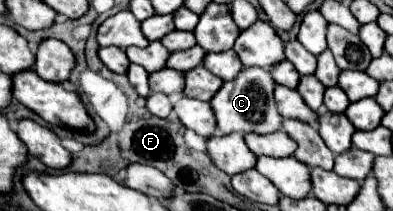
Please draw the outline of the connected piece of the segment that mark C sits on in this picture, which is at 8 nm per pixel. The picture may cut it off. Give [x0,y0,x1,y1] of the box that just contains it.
[210,67,282,135]

